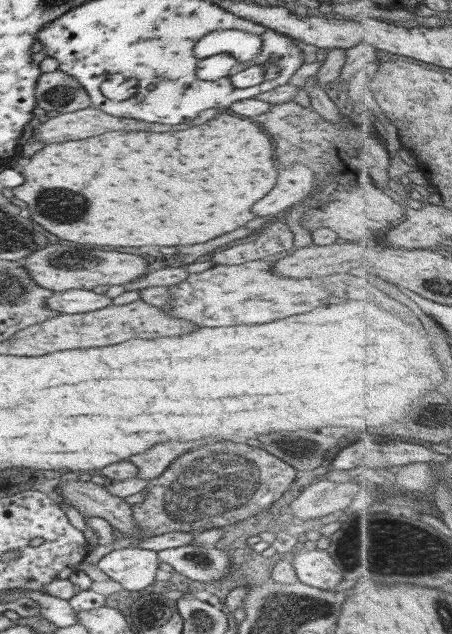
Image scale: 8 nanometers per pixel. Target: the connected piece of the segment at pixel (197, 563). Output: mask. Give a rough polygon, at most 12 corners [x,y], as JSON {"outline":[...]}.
{"outline":[[213,546],[159,550],[159,562],[212,583],[230,574],[226,553]]}

